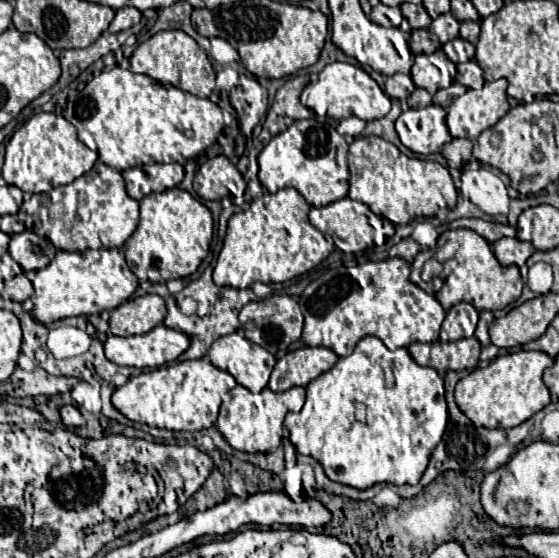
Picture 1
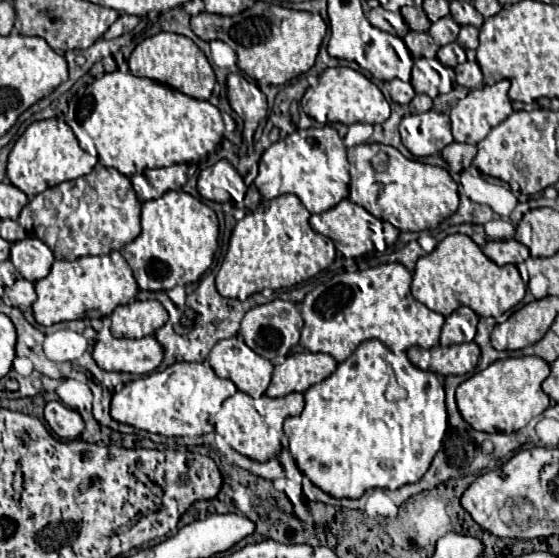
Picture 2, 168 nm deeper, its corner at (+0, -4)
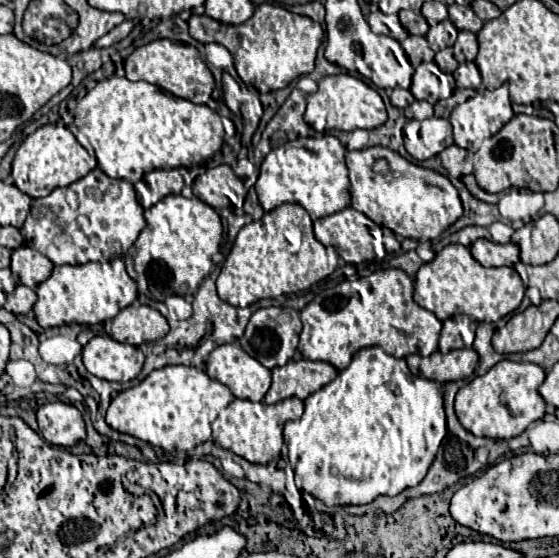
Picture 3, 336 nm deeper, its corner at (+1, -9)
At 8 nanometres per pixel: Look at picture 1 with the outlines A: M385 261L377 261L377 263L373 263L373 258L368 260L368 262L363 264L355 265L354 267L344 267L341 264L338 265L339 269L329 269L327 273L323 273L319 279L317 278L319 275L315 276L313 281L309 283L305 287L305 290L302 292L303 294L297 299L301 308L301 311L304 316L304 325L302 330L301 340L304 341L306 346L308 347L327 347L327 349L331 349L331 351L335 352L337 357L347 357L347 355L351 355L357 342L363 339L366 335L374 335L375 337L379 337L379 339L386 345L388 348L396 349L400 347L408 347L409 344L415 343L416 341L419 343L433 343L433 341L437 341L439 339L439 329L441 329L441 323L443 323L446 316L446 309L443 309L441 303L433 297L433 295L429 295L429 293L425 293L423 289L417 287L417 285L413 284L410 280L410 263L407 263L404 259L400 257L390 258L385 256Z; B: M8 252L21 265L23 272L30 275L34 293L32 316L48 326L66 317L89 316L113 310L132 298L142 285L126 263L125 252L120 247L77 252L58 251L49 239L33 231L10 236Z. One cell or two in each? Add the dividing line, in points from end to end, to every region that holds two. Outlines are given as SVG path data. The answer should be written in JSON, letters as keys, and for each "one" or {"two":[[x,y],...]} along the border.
{"A":"one","B":{"two":[[57,250],[46,265],[30,273]]}}

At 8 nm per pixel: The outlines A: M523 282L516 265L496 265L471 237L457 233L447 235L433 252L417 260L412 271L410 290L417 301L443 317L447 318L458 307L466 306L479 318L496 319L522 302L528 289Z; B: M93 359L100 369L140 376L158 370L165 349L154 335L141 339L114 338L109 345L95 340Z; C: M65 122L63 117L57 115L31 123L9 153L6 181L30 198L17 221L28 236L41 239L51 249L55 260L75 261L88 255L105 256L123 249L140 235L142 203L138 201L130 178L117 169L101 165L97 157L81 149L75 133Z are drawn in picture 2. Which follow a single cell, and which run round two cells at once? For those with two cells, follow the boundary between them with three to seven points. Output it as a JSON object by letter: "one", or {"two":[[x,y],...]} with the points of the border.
{"A":"one","B":"one","C":{"two":[[98,162],[86,174],[76,179],[66,180],[49,186],[30,198]]}}

